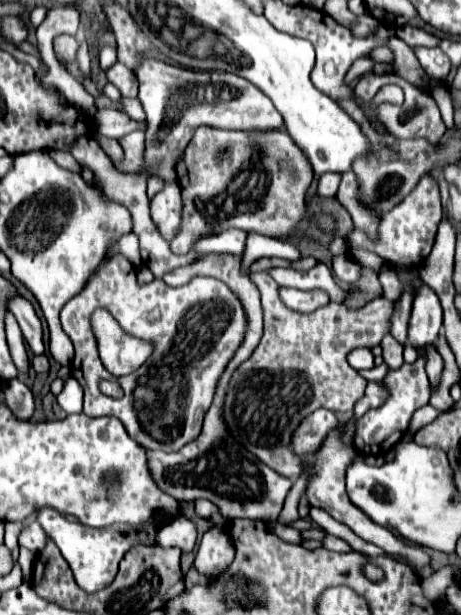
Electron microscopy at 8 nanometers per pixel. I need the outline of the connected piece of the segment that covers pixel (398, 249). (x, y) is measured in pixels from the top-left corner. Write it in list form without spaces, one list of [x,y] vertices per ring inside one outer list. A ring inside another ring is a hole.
[[[425,176],[419,180],[419,184],[411,190],[409,196],[405,196],[391,212],[383,216],[383,222],[379,226],[379,232],[381,232],[379,244],[373,244],[361,230],[359,234],[349,236],[349,242],[351,242],[351,248],[363,246],[371,252],[377,252],[389,264],[417,266],[429,256],[441,218],[443,218],[443,210],[439,210],[439,194],[435,194],[435,186],[431,186],[431,178]]]

